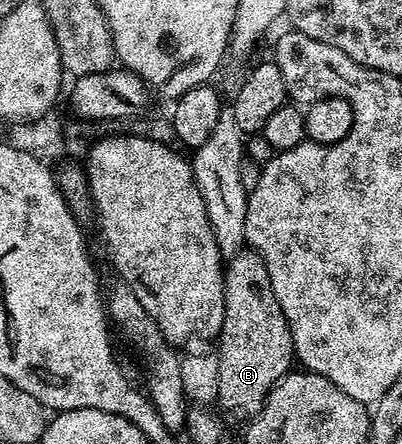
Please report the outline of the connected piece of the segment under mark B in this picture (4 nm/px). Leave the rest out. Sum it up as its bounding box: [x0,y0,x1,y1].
[216,250,296,422]

